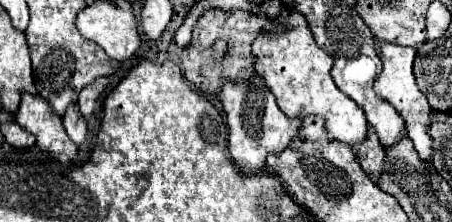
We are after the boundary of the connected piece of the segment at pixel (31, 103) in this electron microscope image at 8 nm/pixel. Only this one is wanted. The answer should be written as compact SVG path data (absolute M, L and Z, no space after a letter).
M22 94L22 102L16 112L16 122L26 132L34 134L38 148L42 148L50 154L74 160L78 154L78 148L64 132L62 120L58 116L54 116L54 112L50 112L50 106L46 106L46 104L48 102L40 96Z

